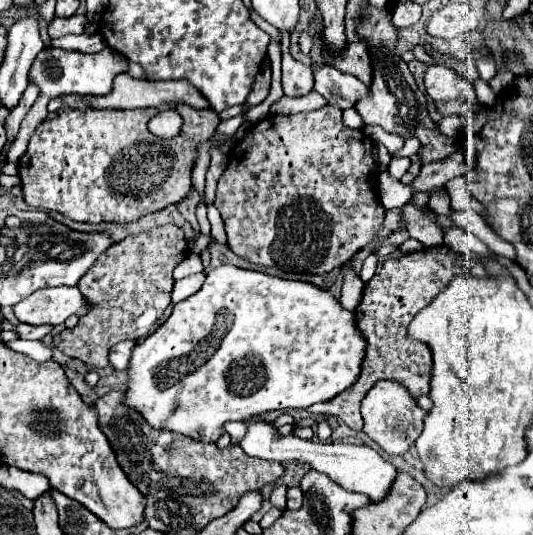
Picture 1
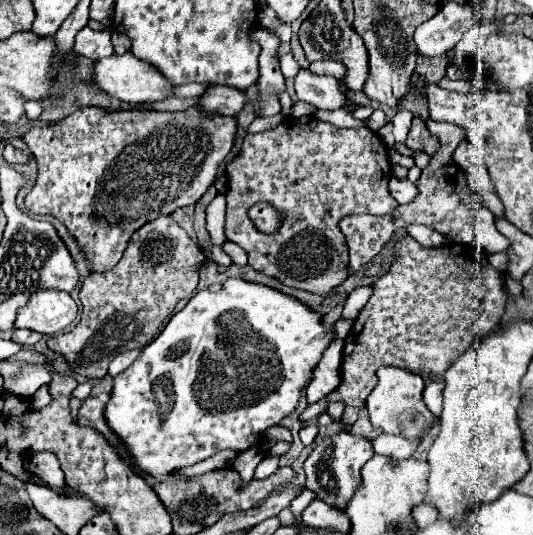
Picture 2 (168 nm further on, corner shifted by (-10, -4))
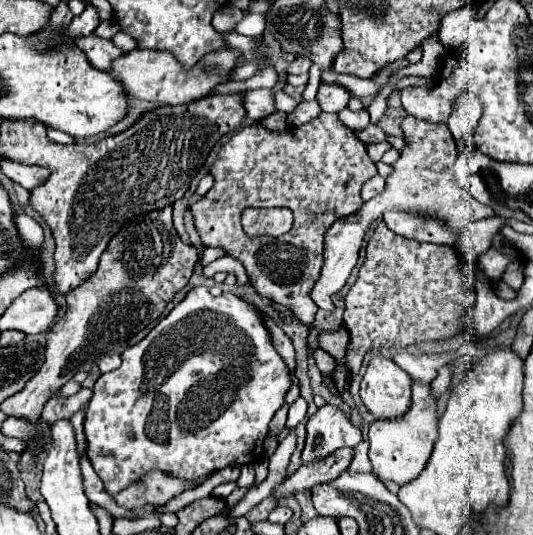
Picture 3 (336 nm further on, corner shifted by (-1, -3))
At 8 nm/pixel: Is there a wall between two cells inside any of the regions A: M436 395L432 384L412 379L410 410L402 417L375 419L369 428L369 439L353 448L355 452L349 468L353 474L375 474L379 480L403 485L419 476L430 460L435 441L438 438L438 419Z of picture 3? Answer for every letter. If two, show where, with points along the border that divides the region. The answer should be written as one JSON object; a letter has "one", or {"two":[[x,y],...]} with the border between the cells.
{"A":{"two":[[368,440],[367,457],[372,465],[372,472]]}}

